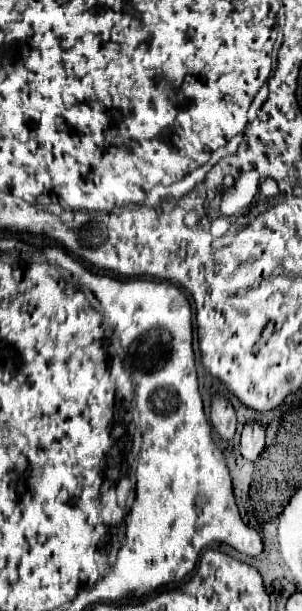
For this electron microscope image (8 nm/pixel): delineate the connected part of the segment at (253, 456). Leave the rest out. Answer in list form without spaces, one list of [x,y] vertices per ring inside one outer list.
[[[259,423],[245,425],[241,433],[241,455],[245,461],[257,461],[265,447],[265,429]]]

